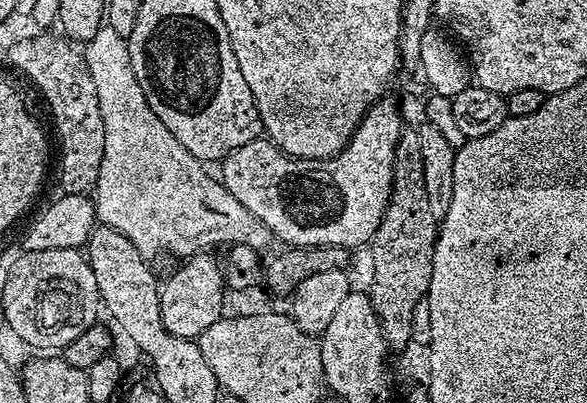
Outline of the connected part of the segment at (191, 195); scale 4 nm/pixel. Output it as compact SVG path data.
M110 27L99 29L91 41L81 49L85 63L93 75L93 83L97 86L97 99L101 103L101 119L105 123L105 155L101 159L101 175L93 190L95 216L99 225L108 225L121 231L141 255L148 259L156 259L162 253L176 253L179 259L186 259L202 250L206 241L227 241L228 246L244 245L263 251L273 234L249 207L243 206L238 199L223 185L222 180L211 178L206 164L197 160L157 119L153 107L145 99L145 91L141 91L141 83L137 83L137 75L133 75L133 63L129 59L127 38L117 35Z

